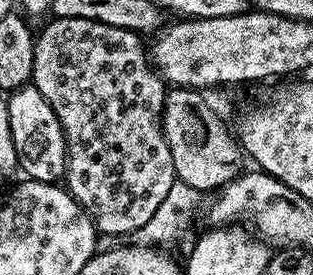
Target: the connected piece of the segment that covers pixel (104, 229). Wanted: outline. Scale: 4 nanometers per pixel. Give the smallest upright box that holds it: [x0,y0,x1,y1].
[31,17,176,235]

